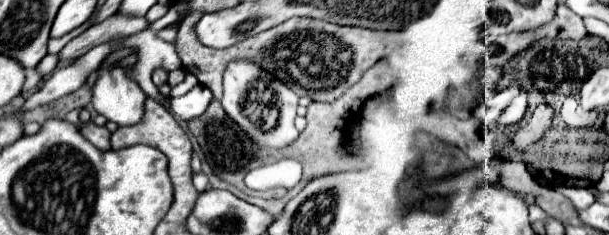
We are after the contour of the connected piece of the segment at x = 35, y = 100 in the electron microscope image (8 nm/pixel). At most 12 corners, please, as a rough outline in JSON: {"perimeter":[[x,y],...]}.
{"perimeter":[[95,46],[55,70],[23,112],[79,90],[113,48]]}

